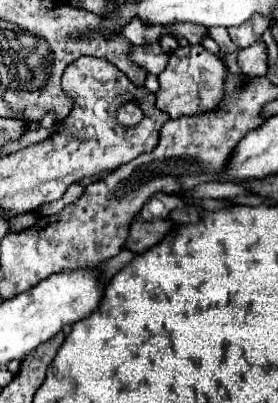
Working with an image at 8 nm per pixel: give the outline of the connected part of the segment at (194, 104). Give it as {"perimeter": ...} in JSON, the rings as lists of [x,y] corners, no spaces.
{"perimeter":[[[202,44],[180,46],[170,54],[166,70],[158,76],[160,90],[156,92],[156,108],[166,112],[170,118],[202,114],[214,110],[224,96],[224,78],[228,76],[226,64],[220,54],[208,52]]]}

